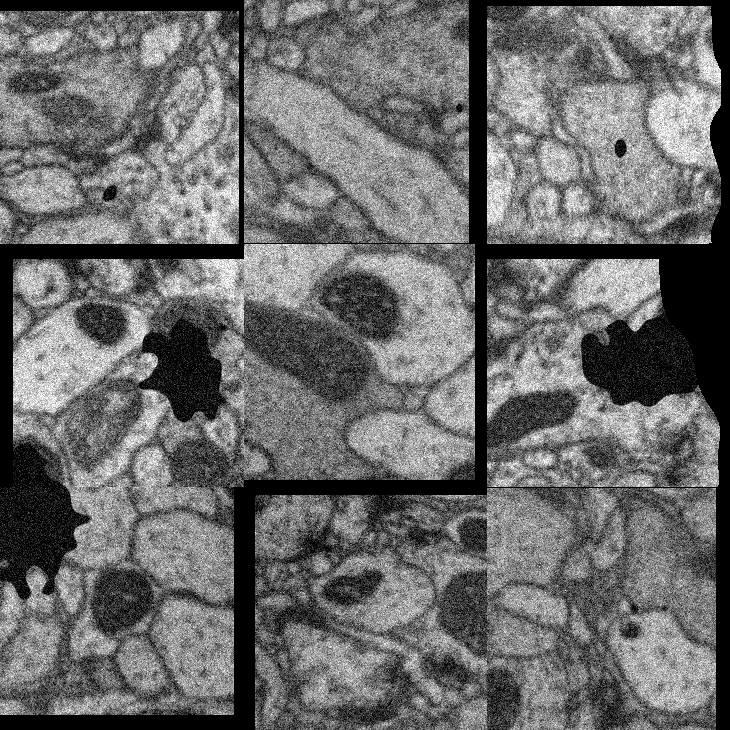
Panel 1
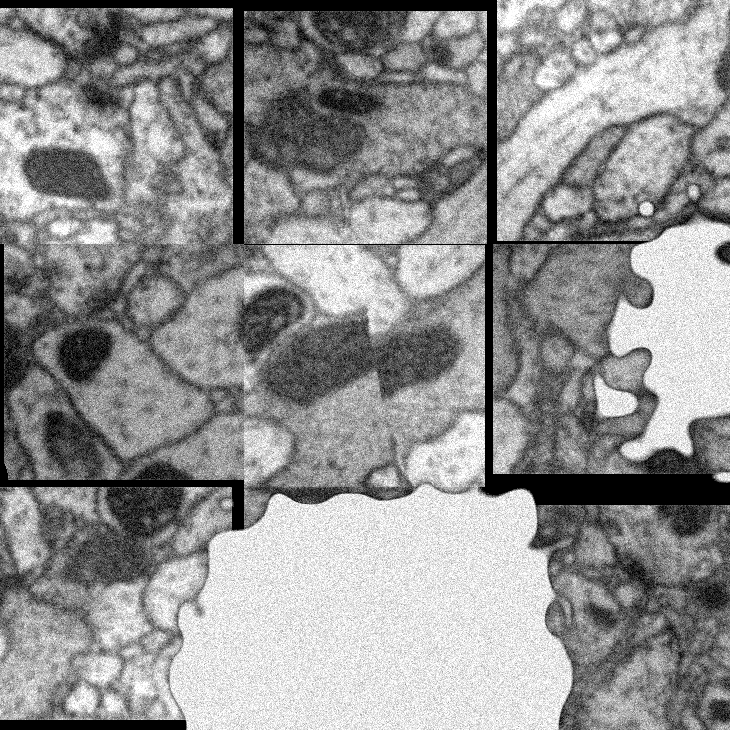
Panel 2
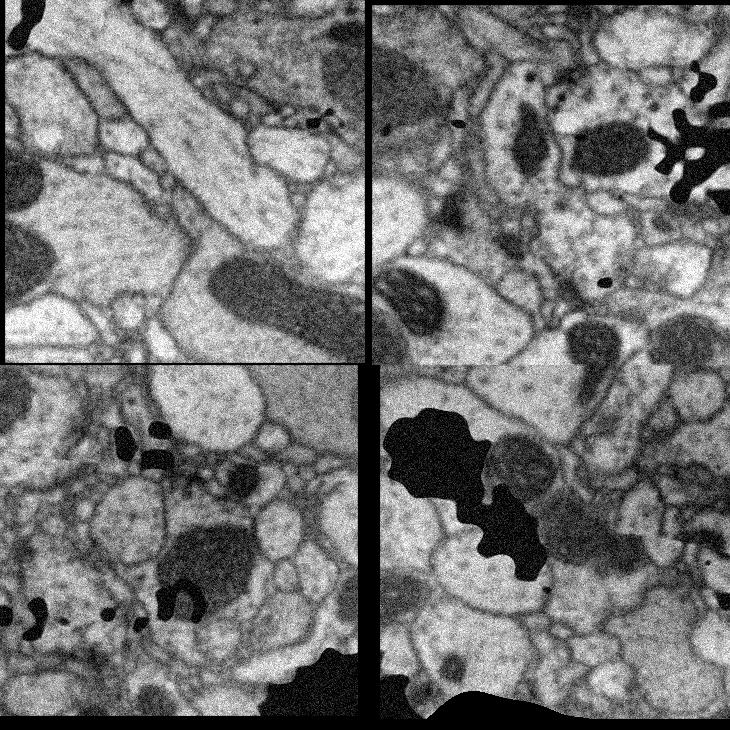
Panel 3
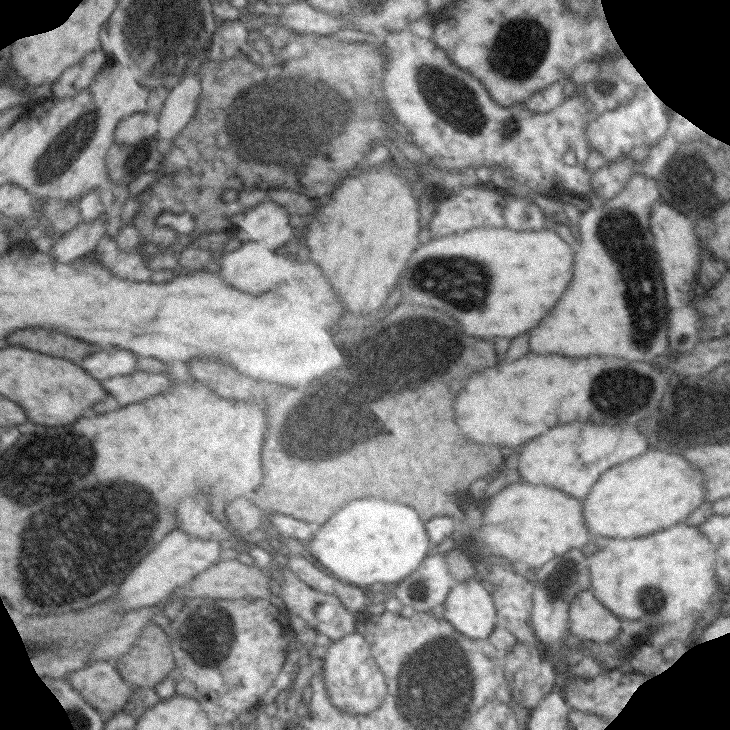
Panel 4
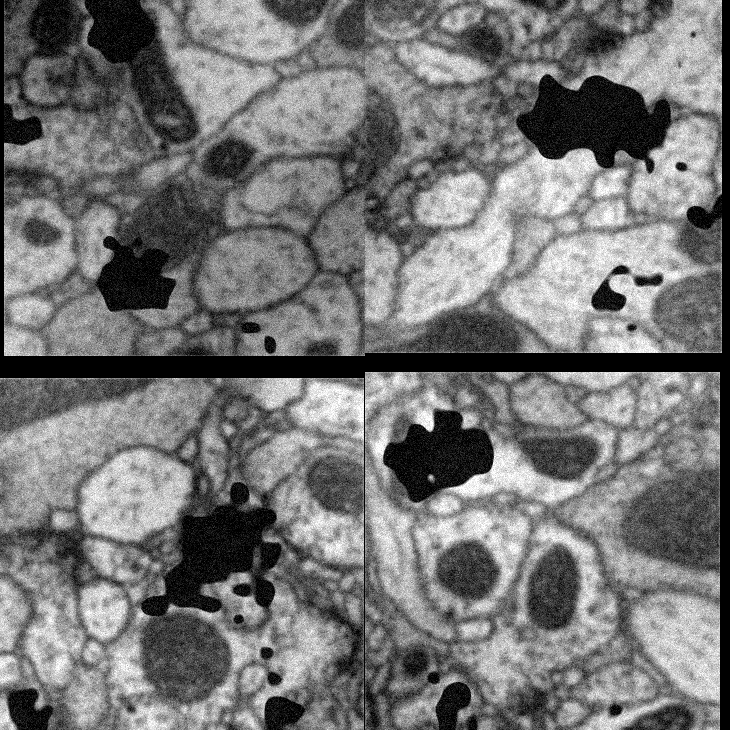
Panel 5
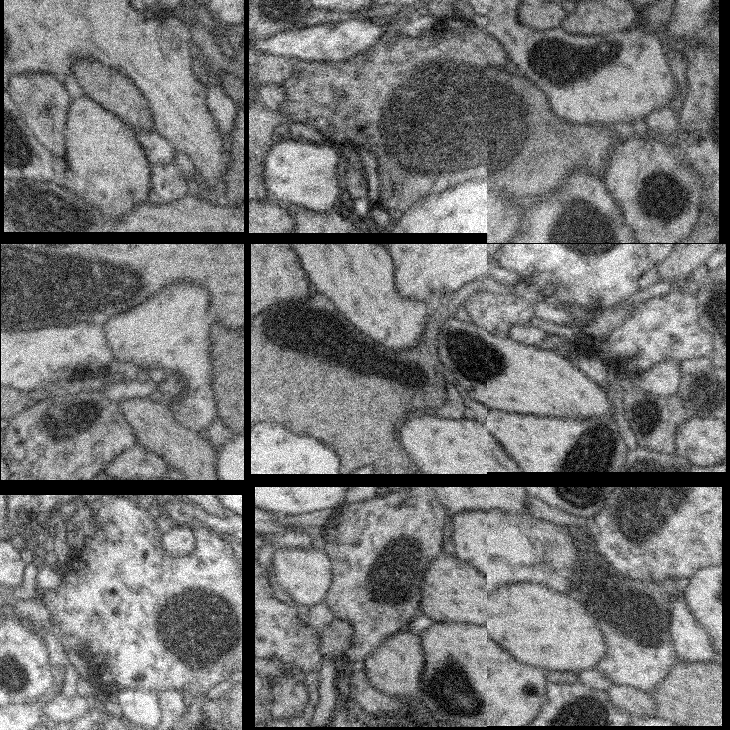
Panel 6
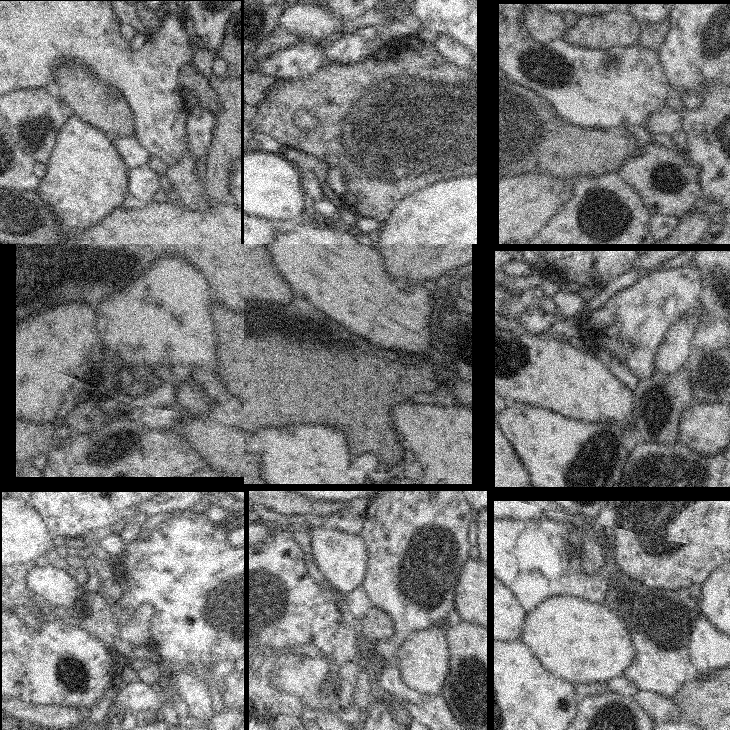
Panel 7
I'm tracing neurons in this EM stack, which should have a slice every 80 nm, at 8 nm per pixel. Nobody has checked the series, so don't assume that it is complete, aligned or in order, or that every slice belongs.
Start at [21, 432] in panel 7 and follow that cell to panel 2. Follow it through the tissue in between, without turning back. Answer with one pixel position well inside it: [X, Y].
[726, 461]

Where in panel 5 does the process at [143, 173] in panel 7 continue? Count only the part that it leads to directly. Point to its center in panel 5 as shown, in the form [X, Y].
[611, 214]

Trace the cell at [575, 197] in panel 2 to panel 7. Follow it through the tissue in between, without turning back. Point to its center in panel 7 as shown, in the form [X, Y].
[134, 155]

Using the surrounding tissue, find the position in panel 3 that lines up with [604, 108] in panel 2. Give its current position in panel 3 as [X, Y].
[92, 46]

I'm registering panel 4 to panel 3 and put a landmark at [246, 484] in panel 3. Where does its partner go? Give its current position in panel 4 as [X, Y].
[423, 595]

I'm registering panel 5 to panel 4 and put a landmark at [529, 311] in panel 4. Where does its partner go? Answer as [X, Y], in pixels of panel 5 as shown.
[263, 47]

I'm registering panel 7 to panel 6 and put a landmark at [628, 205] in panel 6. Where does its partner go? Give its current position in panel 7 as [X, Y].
[635, 186]

